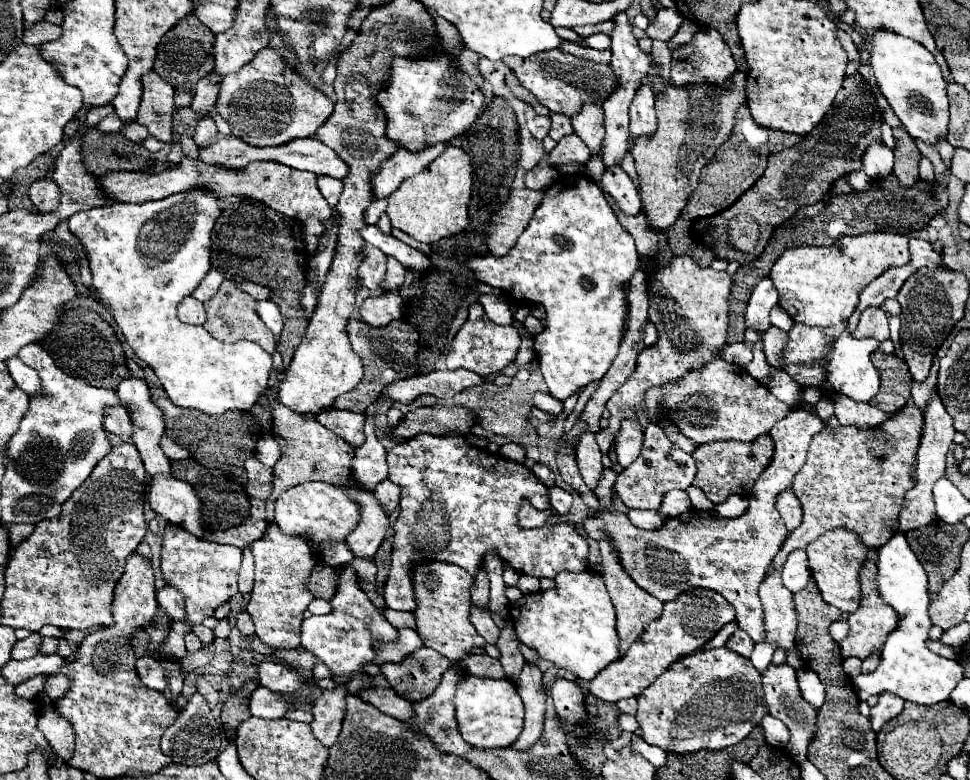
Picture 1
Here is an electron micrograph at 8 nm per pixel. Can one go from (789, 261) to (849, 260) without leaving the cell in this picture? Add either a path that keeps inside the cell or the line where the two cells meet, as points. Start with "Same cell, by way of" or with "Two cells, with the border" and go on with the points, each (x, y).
Same cell, by way of (821, 259)

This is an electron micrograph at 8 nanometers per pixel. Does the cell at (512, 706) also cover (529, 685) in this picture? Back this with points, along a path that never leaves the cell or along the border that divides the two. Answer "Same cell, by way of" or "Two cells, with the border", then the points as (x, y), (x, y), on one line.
Two cells, with the border (510, 747), (520, 737), (525, 722), (524, 703), (522, 702), (522, 697), (518, 694), (517, 685)

